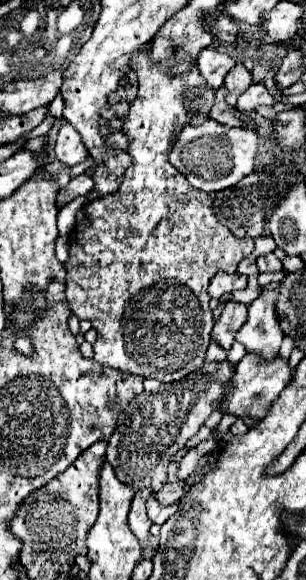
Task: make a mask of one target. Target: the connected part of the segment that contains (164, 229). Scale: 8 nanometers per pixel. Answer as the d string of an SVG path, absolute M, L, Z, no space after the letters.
M140 53L130 63L130 69L138 75L138 95L122 119L122 131L128 139L132 165L124 171L124 181L116 195L106 195L104 199L86 205L88 223L76 225L70 233L70 257L64 263L66 301L72 315L88 319L98 331L94 359L100 365L172 383L184 379L206 359L214 325L212 309L208 307L210 295L206 291L212 275L216 271L234 273L238 263L252 253L254 241L236 239L220 225L216 215L212 215L214 193L192 187L184 175L168 163L168 151L172 139L176 139L176 131L180 131L184 123L196 123L196 119L208 117L214 91L204 87L200 73L196 73L196 65L188 75L168 79L168 67L180 63L180 53L172 63L162 63L156 69L152 69L148 59L150 57Z

